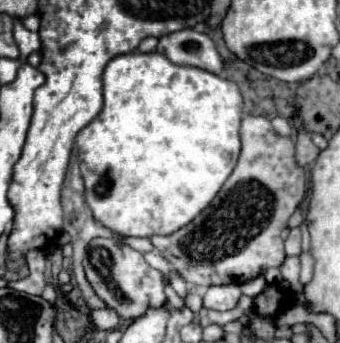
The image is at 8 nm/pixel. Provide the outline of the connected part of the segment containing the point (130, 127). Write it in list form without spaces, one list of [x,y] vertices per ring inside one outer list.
[[[129,52],[129,54],[121,54],[115,56],[103,72],[103,110],[99,112],[99,116],[87,124],[75,138],[75,144],[79,148],[79,170],[81,170],[81,178],[85,184],[85,202],[91,208],[93,216],[97,222],[101,222],[105,228],[109,228],[111,232],[119,234],[119,236],[139,236],[139,238],[149,238],[155,234],[173,234],[175,230],[187,226],[197,214],[201,214],[211,200],[215,198],[215,194],[221,190],[223,182],[229,178],[231,170],[235,168],[235,162],[239,158],[239,150],[241,150],[241,142],[239,142],[239,124],[241,124],[241,106],[243,106],[243,98],[239,94],[237,84],[219,78],[217,74],[211,74],[207,70],[201,68],[193,68],[193,66],[177,66],[173,62],[169,62],[163,54],[159,52],[149,52],[149,54],[141,54],[141,52]]]

